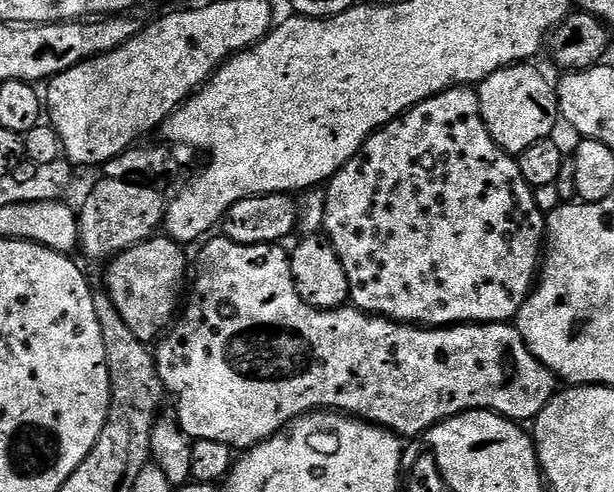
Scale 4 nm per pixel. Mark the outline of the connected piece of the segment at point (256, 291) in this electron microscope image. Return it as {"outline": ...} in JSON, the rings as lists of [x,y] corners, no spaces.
{"outline":[[[225,237],[214,238],[207,238],[201,244],[203,247],[198,255],[198,268],[195,271],[193,268],[192,271],[194,288],[190,291],[190,300],[187,301],[186,308],[181,308],[173,326],[161,336],[157,344],[158,351],[156,347],[153,352],[162,390],[169,398],[170,395],[174,398],[174,411],[178,414],[176,422],[182,428],[183,434],[189,436],[191,440],[220,441],[231,449],[239,449],[238,447],[249,449],[265,439],[272,438],[276,432],[287,427],[293,419],[320,410],[341,413],[368,423],[375,423],[377,427],[385,427],[399,437],[407,437],[406,435],[422,437],[437,423],[442,423],[465,411],[495,411],[506,419],[533,421],[556,393],[556,386],[554,387],[556,377],[530,352],[517,326],[510,323],[472,323],[456,327],[419,327],[384,319],[380,315],[367,315],[365,311],[359,311],[353,305],[335,307],[333,311],[318,311],[307,305],[300,297],[296,289],[296,281],[292,277],[290,256],[285,246],[273,243],[240,245]]]}

